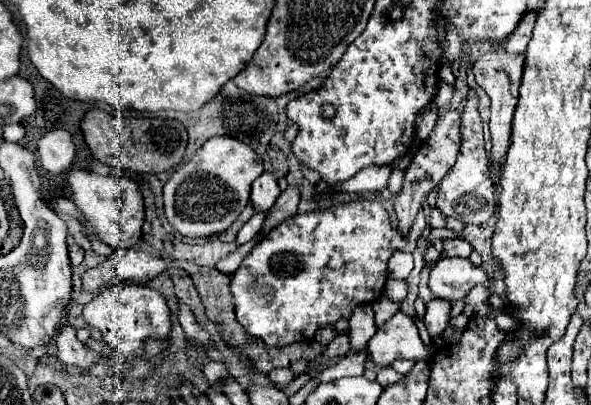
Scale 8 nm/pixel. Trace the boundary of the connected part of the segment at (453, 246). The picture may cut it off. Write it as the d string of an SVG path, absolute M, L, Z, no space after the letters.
M450 238L450 240L442 240L442 248L444 248L444 256L460 256L460 258L468 258L472 252L472 246L462 240L462 238Z

